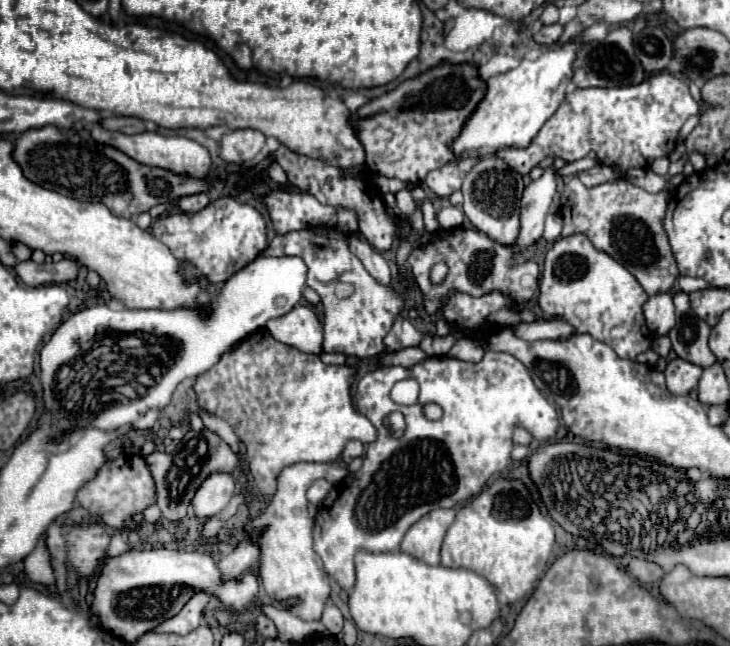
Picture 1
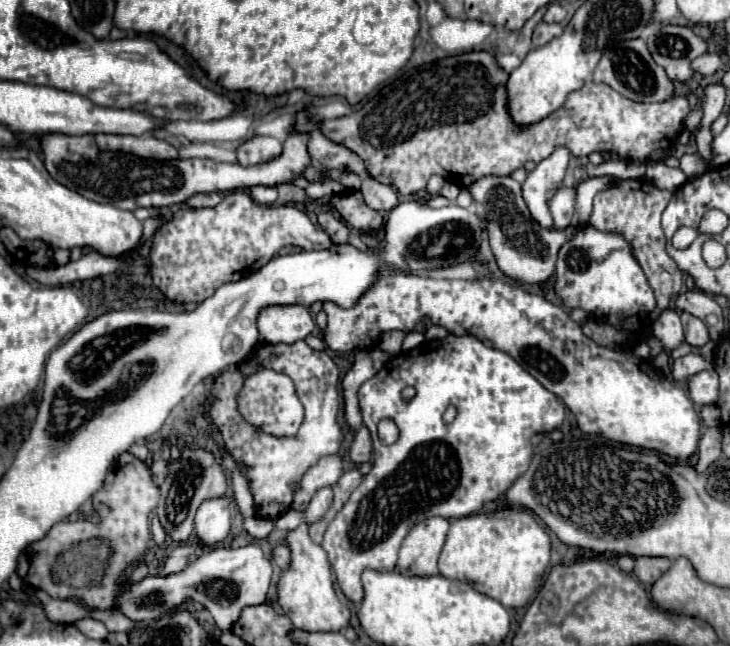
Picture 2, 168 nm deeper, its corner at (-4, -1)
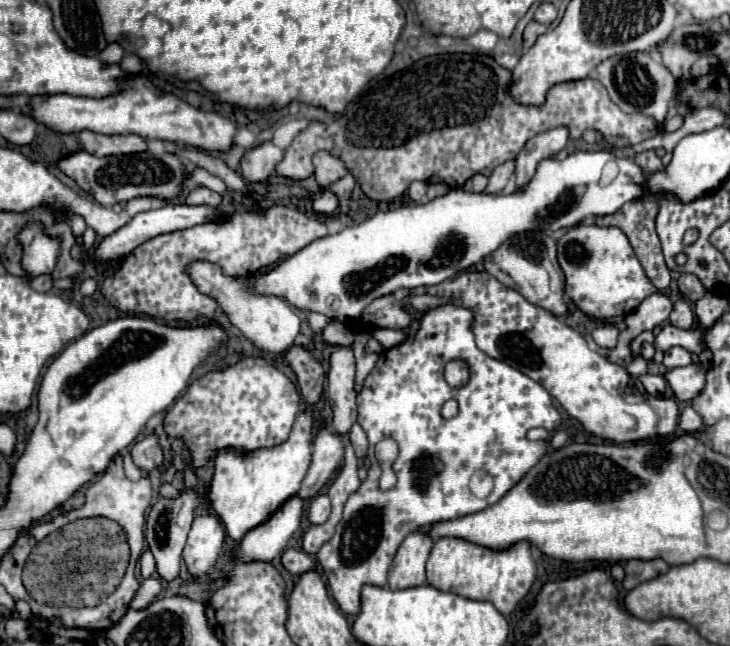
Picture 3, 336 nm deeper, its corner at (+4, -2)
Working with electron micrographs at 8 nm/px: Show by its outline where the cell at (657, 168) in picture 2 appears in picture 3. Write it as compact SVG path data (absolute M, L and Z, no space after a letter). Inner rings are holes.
M653 150L637 154L637 156L635 156L635 162L641 166L641 170L643 170L645 174L655 174L655 172L663 172L663 170L665 170L665 166L661 164L661 158L659 158Z

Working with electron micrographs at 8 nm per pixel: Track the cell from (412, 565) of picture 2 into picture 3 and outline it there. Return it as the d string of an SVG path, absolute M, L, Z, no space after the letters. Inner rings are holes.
M411 532L399 546L389 570L389 588L401 590L425 584L425 562L433 548L433 538L427 532Z

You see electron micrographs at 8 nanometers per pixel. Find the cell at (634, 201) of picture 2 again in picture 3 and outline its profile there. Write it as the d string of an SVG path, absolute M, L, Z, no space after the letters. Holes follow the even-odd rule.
M645 194L645 196L641 196L641 200L631 200L629 204L623 204L621 210L617 210L615 214L595 216L595 224L597 226L621 228L621 232L625 232L625 236L629 238L629 242L635 250L635 256L639 258L639 264L643 266L651 284L657 290L665 290L665 288L669 288L671 274L669 274L669 268L665 266L661 244L659 244L659 238L657 238L657 232L655 232L655 216L657 216L657 210L659 210L659 200L661 200L661 194Z

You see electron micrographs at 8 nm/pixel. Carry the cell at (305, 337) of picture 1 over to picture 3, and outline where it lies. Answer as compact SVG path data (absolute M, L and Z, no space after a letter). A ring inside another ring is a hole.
M195 262L195 264L191 264L189 274L191 274L193 282L197 284L197 288L203 294L211 294L217 300L217 304L221 306L221 310L225 312L225 316L229 318L229 322L235 324L243 332L243 336L247 340L251 340L259 350L269 352L269 354L281 354L293 344L295 336L299 334L301 320L283 298L251 294L249 286L247 286L247 278L223 276L221 268L217 264Z

